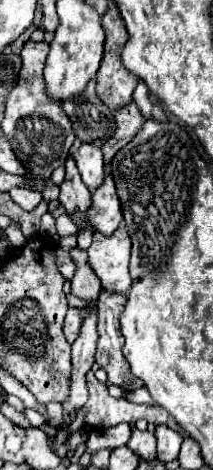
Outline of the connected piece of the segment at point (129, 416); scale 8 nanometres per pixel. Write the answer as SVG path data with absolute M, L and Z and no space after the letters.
M93 372L87 374L87 390L89 390L89 400L85 404L85 408L87 408L85 426L93 428L93 430L113 428L121 422L135 426L135 422L139 418L143 418L153 426L165 424L183 434L183 430L177 426L177 422L161 406L145 406L145 404L127 402L125 398L119 398L119 400L111 398L107 392L107 386L103 382L99 382Z

